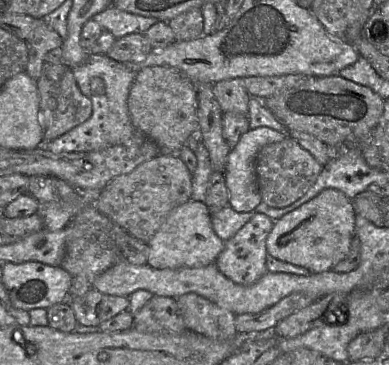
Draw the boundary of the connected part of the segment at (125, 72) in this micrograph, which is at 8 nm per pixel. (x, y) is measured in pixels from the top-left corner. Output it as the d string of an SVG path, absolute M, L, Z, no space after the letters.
M90 54L80 65L71 68L80 92L92 104L91 116L62 136L43 142L45 149L53 153L101 151L126 142L134 133L128 97L136 72L129 64L111 59L106 54Z

